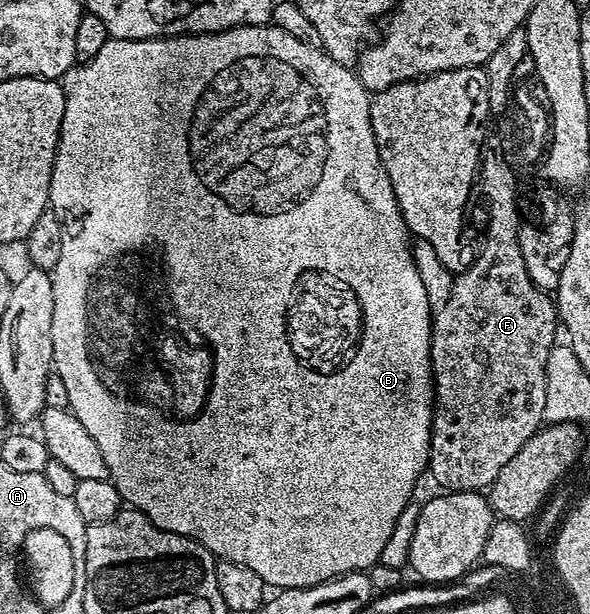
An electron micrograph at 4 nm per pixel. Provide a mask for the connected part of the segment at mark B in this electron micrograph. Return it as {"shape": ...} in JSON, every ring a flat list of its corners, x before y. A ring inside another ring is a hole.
{"shape":[[274,25,261,27,234,27,228,31,214,31,212,35,172,35,162,39,113,39,108,37,105,45,101,45,97,57,76,62,75,66,63,74,61,80,65,93,65,113,61,117,61,133,59,134,59,148,53,161,53,177,49,181,49,210,61,221,61,258,57,263,71,263,71,265,56,265,55,269,71,271,71,279,79,293,88,296,88,290,93,284,101,290,107,291,107,307,103,307,103,315,99,319,91,319,91,323,131,323,127,327,127,359,123,359,123,347,115,347,111,351,111,371,115,375,127,375,127,379,115,379,119,383,119,391,123,391,123,399,127,403,119,403,119,399,111,399,103,384,103,376,95,360,92,359,89,346,77,337,75,341,69,341,69,355,63,357,61,365,53,365,54,374,61,377,65,389,69,392,67,407,85,425,85,430,92,435,93,441,101,448,101,457,105,457,107,474,112,483,121,493,124,504,128,508,143,512,149,517,153,525,165,529,169,533,187,535,190,539,196,539,209,549,216,560,228,559,237,565,245,565,245,569,253,569,257,577,263,579,264,584,271,589,285,587,312,587,321,581,329,581,338,575,344,575,350,571,367,571,375,566,382,557,382,549,389,541,393,533,397,519,407,503,412,502,415,491,415,482,419,474,428,470,427,458,431,452,431,418,435,412,435,378,431,376,431,320,433,312,429,305,429,297,425,297,425,285,421,282,421,273,417,273,417,265,411,256,412,236,407,230,407,223,403,219,401,209,395,200,393,185,389,181,389,173,385,173,385,165,381,165,381,157,377,149,377,141,373,137,373,125,369,117,371,108,371,95,359,80,358,74,348,64,333,61,322,47,305,45,297,41,297,37,289,37,281,29],[163,251,163,259,155,255],[339,263,339,271,343,271,343,279,351,279,355,287,359,287,359,295,363,295,363,307,367,307,367,339,363,339,363,351,359,351,359,359,347,367,347,371,340,375,331,375,331,379,323,379,323,375,310,375,303,367,291,359,289,347,293,343,283,339,283,303,287,303,287,291,291,291,291,282,295,274,303,271,303,267,335,267],[187,319,191,323,199,323,203,331,215,343,215,351,219,355,219,371,215,374,215,392,211,394,211,407,207,407,207,415,199,419,199,423,191,423,187,427]]}

